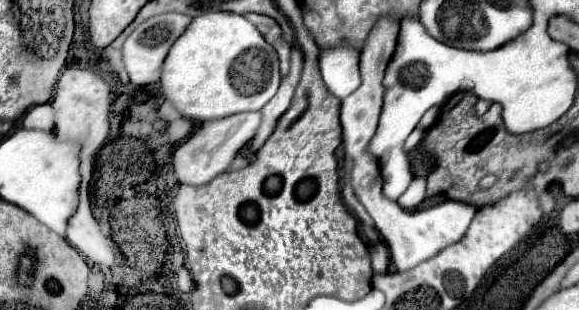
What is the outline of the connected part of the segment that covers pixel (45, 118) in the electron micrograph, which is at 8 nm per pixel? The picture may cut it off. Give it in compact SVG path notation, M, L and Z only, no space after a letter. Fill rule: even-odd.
M49 103L35 105L27 111L27 115L21 121L23 129L41 129L41 131L51 131L55 123L55 113Z

